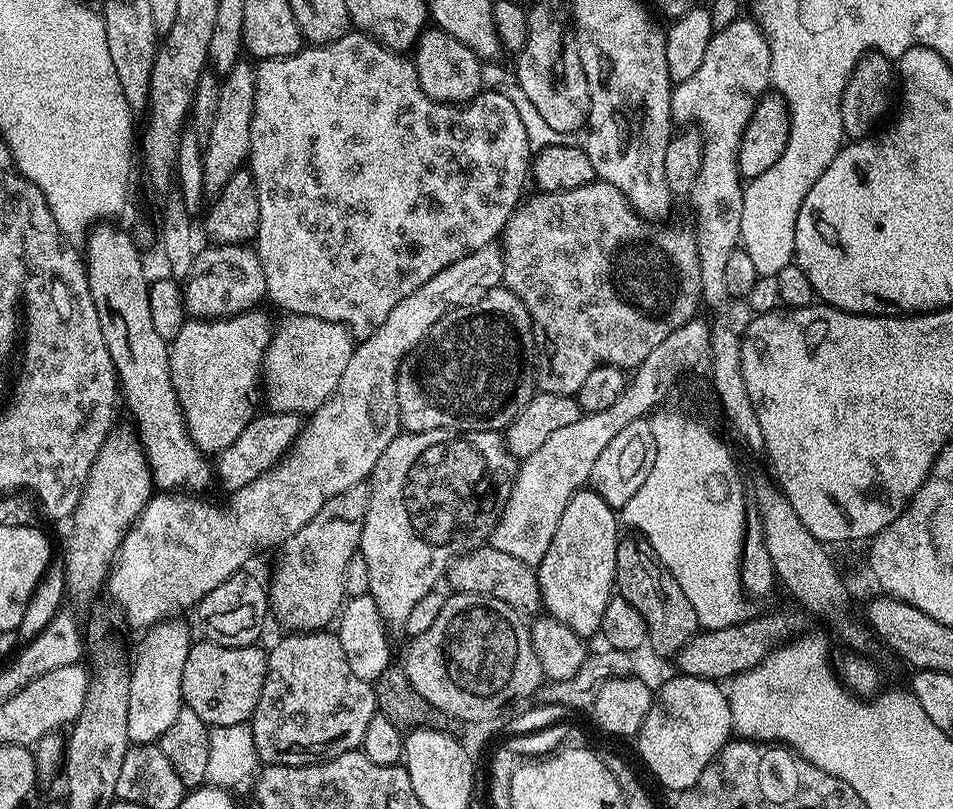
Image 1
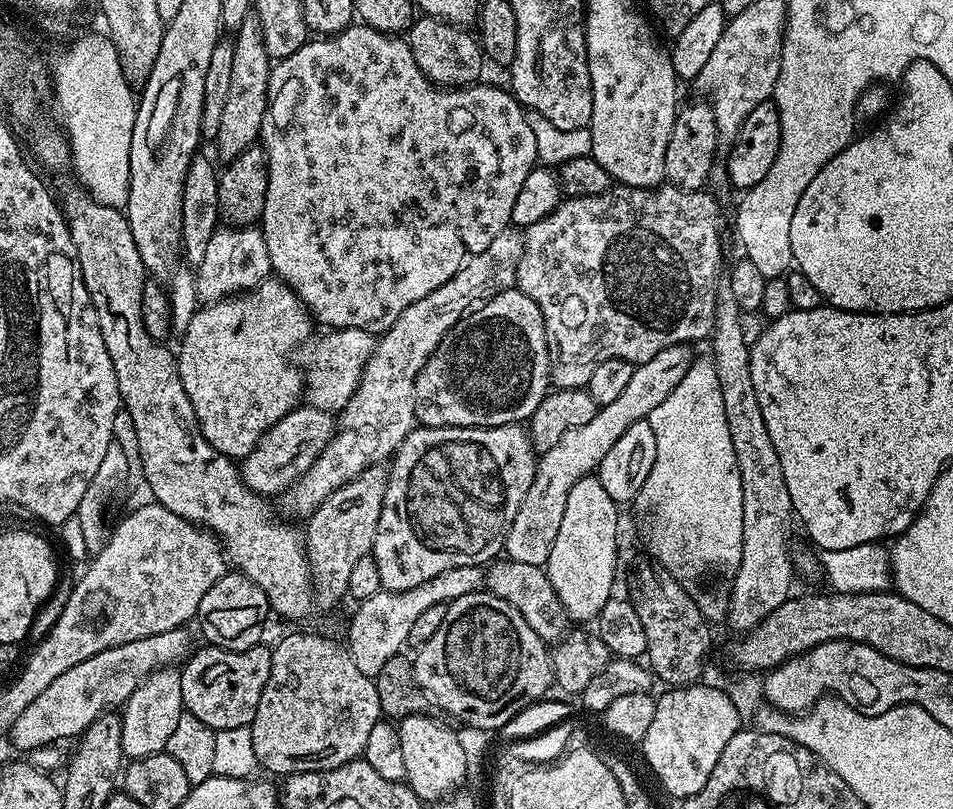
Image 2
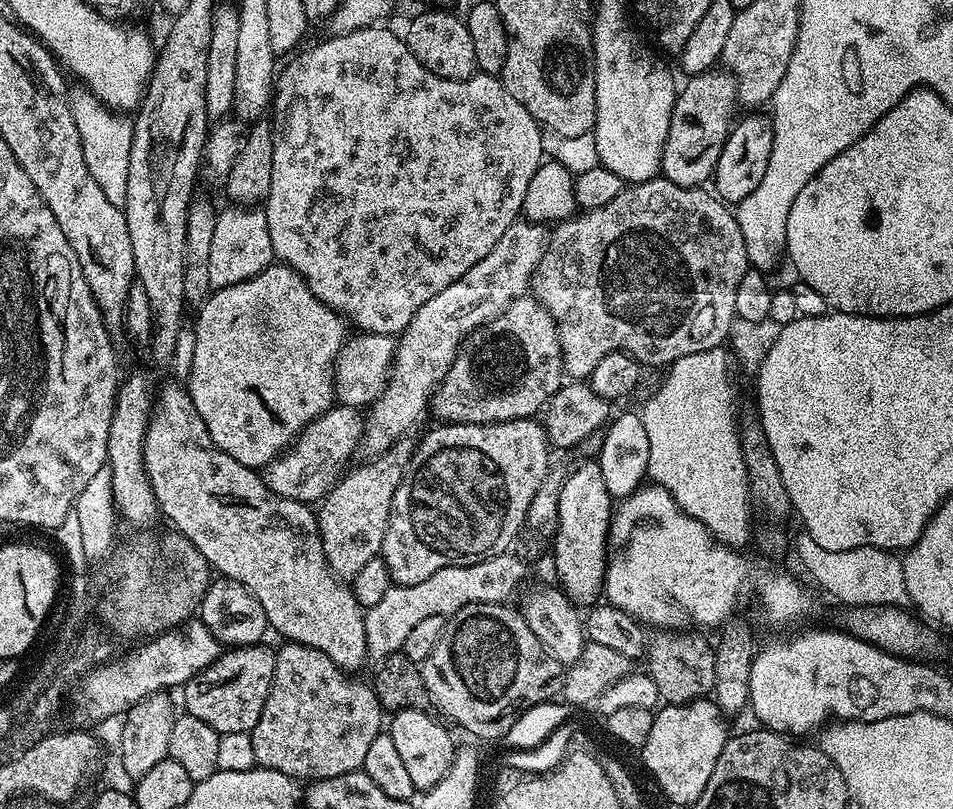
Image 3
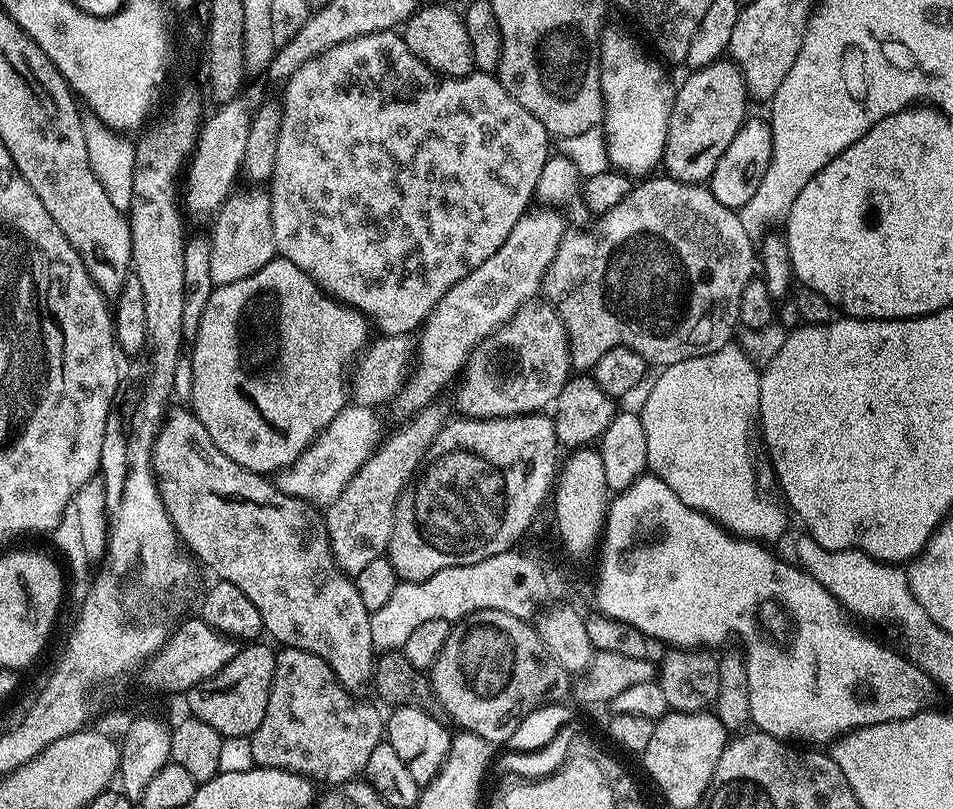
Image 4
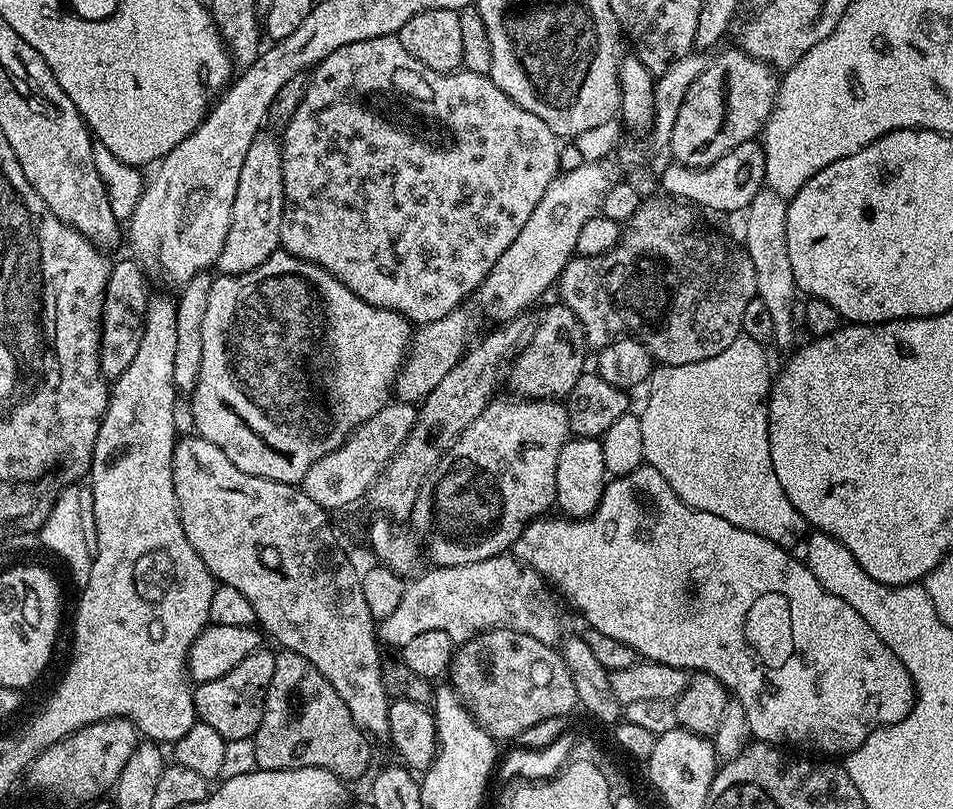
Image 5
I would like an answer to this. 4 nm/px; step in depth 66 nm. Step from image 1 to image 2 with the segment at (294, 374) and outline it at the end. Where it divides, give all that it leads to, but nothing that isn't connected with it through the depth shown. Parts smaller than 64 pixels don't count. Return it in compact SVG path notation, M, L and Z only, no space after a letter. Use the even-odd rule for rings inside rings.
M337 328L325 331L308 360L308 372L303 373L306 400L311 407L338 414L350 402L354 390L360 384L364 367L376 348L377 337L366 330Z

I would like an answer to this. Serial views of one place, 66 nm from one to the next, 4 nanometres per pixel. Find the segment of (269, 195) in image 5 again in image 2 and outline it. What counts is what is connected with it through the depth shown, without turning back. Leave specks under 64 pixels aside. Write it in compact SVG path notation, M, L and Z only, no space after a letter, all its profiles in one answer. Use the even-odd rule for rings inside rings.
M220 226L216 229L206 254L195 269L196 296L204 304L216 304L227 300L229 296L238 296L248 292L273 275L270 254L266 250L266 238L256 226Z

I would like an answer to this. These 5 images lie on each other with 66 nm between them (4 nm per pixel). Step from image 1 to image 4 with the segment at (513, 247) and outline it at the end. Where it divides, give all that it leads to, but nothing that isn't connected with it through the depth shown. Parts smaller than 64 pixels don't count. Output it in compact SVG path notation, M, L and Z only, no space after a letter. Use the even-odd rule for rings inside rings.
M667 174L659 175L641 179L630 190L630 194L626 194L626 198L618 206L614 206L614 210L599 217L597 224L600 225L597 226L593 236L586 236L584 234L586 232L582 230L569 231L559 246L554 262L548 268L542 288L545 293L548 291L547 299L554 305L568 331L573 369L591 370L596 367L598 358L606 354L606 350L614 350L618 347L633 348L638 354L642 354L642 358L649 366L667 366L674 362L682 362L686 358L714 354L722 350L722 346L733 343L737 335L740 322L738 302L742 302L742 290L746 290L746 286L758 272L758 248L754 243L753 233L748 232L746 226L742 226L739 215L735 211L722 206L722 202L714 198L709 187L704 184L681 184L679 180L674 180Z

